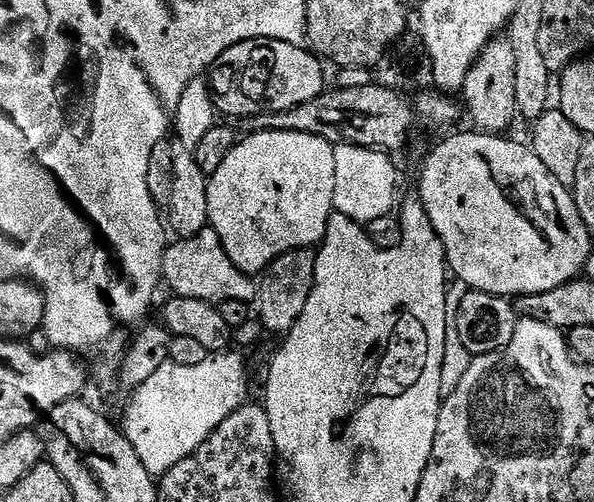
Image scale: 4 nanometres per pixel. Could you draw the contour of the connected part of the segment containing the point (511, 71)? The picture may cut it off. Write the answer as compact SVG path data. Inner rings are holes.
M506 38L490 40L481 50L481 54L471 64L469 74L465 78L461 89L461 100L465 105L465 112L471 115L476 129L492 134L503 134L514 120L517 120L517 57L513 54L513 42Z

